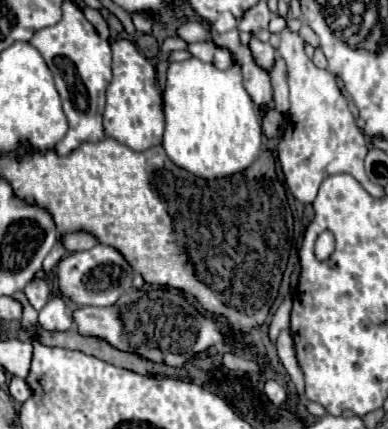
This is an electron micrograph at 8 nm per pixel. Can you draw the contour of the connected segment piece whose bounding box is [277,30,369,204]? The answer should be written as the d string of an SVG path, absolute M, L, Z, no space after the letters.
M283 30L279 54L287 62L287 78L289 78L289 116L285 116L283 136L277 146L277 160L281 164L281 172L285 176L285 184L295 200L303 204L311 204L315 194L325 180L325 176L347 172L361 184L367 184L369 178L363 170L363 160L367 152L367 144L363 132L355 124L355 116L351 114L347 100L343 98L337 80L327 70L317 68L303 50L303 40L299 34Z

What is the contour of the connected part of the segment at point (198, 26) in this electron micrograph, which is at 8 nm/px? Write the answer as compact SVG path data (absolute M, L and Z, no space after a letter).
M187 22L177 30L177 34L187 44L191 44L191 42L209 42L211 40L211 30L201 22Z

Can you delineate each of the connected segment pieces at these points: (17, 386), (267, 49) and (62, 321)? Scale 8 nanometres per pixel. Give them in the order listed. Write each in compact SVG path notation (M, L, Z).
M11 378L11 382L9 382L9 396L15 402L25 402L29 398L29 388L27 388L23 378Z
M251 38L249 50L251 50L251 54L253 54L253 60L255 60L261 68L271 70L273 60L275 60L275 50L273 50L271 44L265 44L265 42L259 42L257 38Z
M51 298L45 308L39 312L39 324L47 332L63 332L73 326L71 308L65 306L63 298Z

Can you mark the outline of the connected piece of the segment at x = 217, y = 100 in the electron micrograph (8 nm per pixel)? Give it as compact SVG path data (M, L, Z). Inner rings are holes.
M189 58L183 62L171 62L167 68L167 84L163 90L163 104L165 104L165 136L163 136L163 148L167 156L177 164L179 168L185 168L187 172L205 178L225 178L233 176L237 172L247 170L261 152L261 114L257 114L257 108L243 88L243 76L239 64L233 64L229 70L219 70L213 64L205 64L199 58Z

